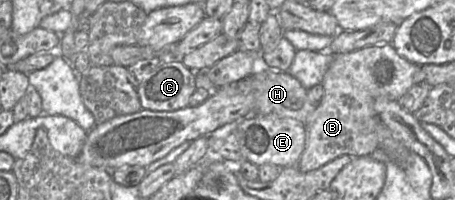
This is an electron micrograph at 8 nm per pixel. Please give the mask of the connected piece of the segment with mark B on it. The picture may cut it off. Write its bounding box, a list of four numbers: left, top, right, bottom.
[297,44,424,170]

